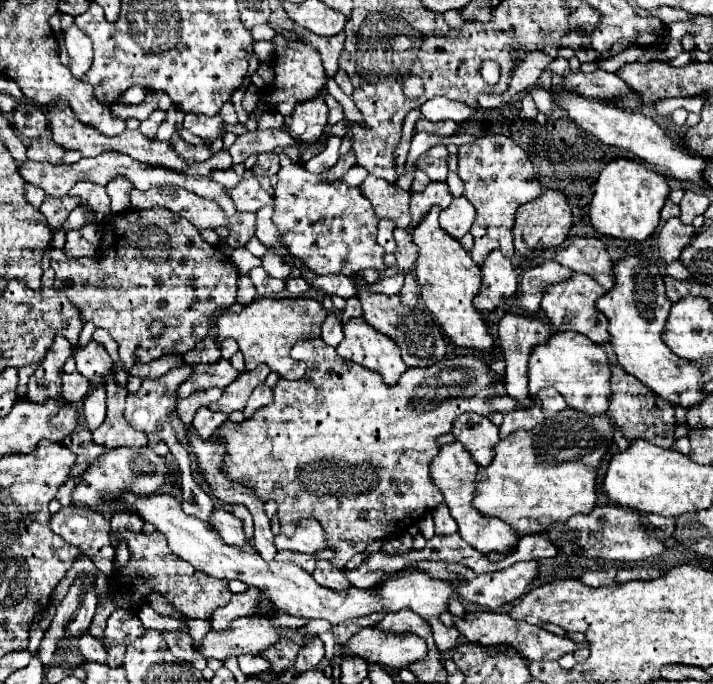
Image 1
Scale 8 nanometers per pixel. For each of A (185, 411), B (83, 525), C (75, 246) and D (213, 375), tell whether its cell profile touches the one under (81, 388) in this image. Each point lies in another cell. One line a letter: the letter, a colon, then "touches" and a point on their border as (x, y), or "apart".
A: apart
B: apart
C: apart
D: apart

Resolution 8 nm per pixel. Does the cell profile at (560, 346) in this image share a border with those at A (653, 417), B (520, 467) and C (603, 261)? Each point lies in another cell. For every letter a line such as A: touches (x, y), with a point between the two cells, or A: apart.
A: touches (610, 387)
B: touches (585, 412)
C: apart

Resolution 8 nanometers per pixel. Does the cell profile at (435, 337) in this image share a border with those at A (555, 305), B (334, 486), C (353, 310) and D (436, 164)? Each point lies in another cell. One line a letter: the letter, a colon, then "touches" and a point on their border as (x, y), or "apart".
A: apart
B: touches (427, 366)
C: touches (360, 304)
D: apart

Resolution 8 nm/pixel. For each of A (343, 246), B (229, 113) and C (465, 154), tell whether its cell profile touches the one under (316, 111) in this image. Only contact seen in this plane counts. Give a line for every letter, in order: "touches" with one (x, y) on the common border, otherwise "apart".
A: apart
B: apart
C: apart

